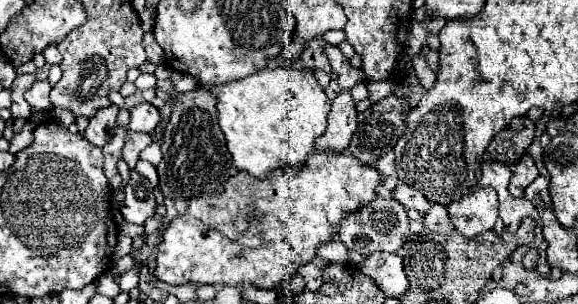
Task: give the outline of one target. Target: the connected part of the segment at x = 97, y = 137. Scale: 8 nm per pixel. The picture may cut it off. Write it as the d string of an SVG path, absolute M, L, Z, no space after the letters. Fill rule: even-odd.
M108 105L104 109L98 109L98 113L94 113L88 119L85 138L93 145L103 147L114 134L116 115L118 115L116 105Z

